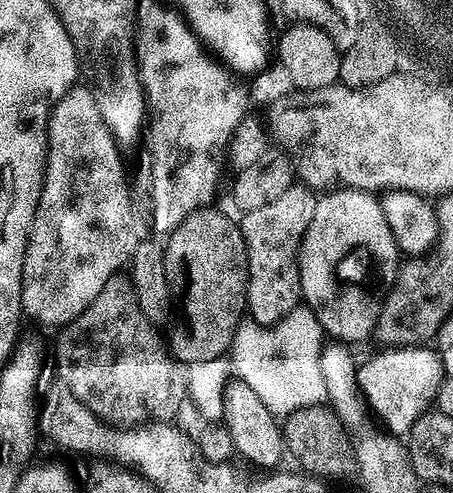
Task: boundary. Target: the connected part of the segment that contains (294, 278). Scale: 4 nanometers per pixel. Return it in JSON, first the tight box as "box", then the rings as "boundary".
{"box":[238,185,318,327],"boundary":[[[293,185],[262,209],[243,212],[238,222],[248,254],[248,297],[246,311],[251,322],[271,327],[286,313],[301,306],[300,246],[314,217],[318,195],[311,187]]]}

